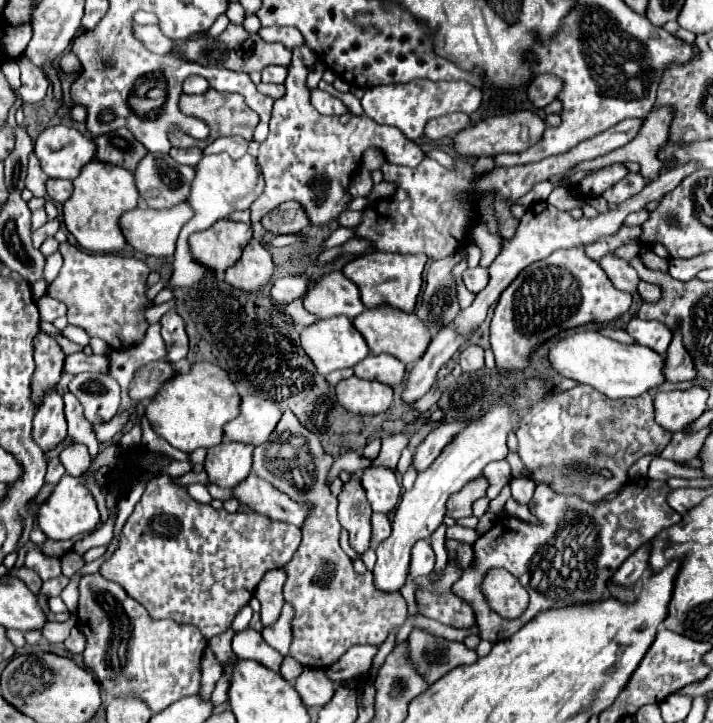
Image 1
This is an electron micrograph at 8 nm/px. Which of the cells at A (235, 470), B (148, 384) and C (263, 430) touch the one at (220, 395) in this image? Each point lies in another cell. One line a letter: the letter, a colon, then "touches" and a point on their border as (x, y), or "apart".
A: touches (215, 445)
B: touches (158, 389)
C: touches (231, 419)

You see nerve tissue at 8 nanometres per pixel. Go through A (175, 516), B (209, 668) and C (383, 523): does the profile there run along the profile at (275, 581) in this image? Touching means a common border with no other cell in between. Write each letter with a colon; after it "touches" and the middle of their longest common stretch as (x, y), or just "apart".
A: touches (263, 576)
B: apart
C: apart

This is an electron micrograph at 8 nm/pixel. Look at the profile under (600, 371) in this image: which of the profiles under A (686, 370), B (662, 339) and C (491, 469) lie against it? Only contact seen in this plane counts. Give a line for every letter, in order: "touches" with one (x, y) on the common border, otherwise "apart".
A: touches (663, 368)
B: touches (650, 347)
C: apart

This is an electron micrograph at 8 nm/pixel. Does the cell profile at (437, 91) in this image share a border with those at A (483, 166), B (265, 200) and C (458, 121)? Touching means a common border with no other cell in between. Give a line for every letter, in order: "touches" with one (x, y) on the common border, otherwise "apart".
A: apart
B: touches (393, 127)
C: touches (442, 115)

